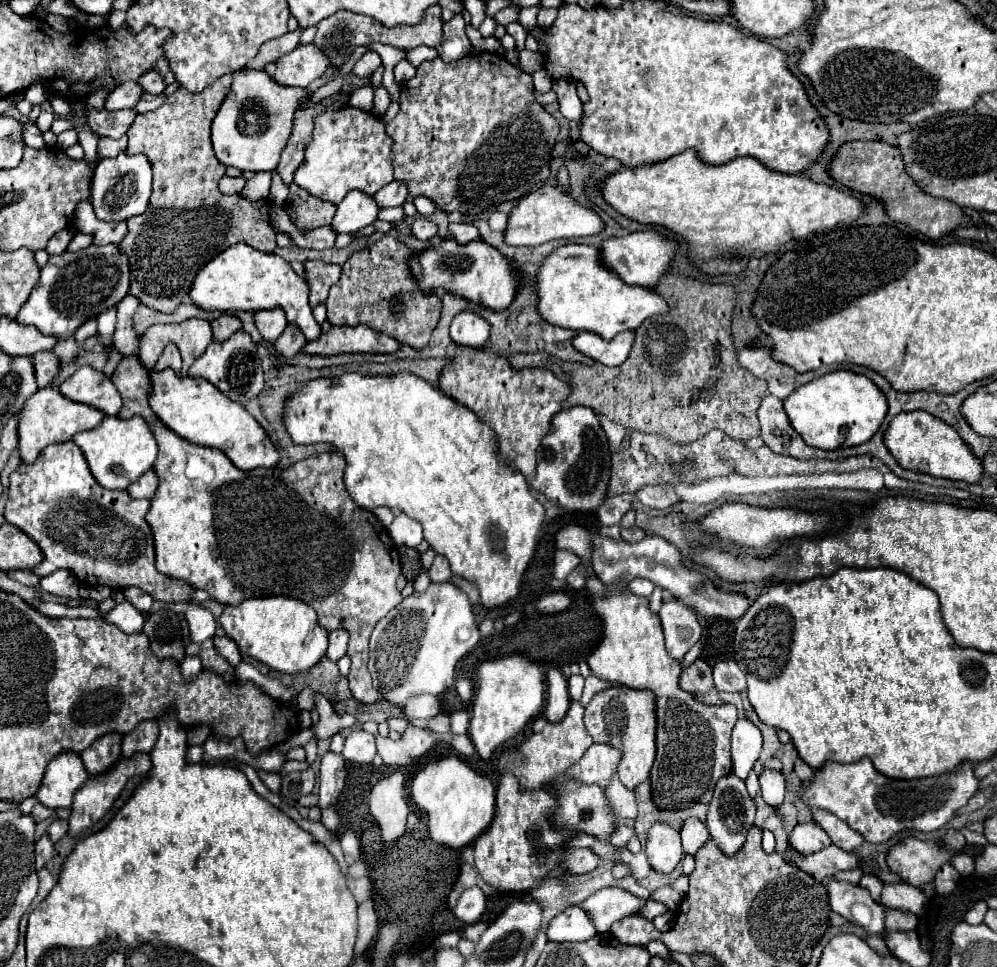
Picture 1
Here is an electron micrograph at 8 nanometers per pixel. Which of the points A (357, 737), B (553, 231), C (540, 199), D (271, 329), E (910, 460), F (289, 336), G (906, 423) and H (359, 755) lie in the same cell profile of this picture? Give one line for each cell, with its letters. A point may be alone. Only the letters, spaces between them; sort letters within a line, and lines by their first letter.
A H
B C
D
E G
F

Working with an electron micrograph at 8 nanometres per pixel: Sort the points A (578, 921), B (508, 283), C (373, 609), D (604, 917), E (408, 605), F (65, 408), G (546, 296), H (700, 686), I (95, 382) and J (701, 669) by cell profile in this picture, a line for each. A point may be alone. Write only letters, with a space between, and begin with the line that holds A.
A
B
C
D
E
F
G
H J
I

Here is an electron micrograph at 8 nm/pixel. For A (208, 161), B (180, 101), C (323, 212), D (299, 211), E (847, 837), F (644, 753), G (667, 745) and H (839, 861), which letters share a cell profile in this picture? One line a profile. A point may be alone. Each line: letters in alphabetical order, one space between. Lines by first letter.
A B
C D
E
F
G
H

